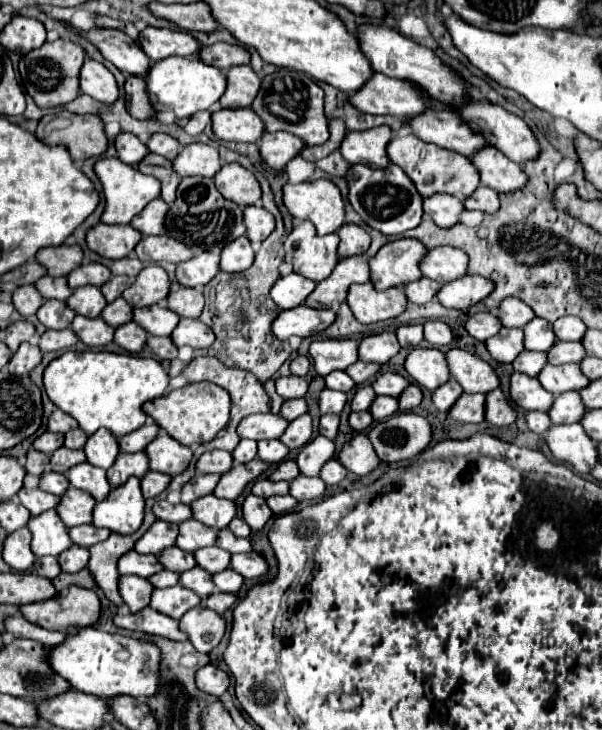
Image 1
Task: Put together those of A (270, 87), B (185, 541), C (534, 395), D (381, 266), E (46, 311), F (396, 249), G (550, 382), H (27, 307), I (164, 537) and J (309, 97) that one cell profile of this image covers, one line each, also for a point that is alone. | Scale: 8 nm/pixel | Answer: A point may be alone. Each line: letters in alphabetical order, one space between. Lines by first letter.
A J
B
C
D F
E
G
H
I

